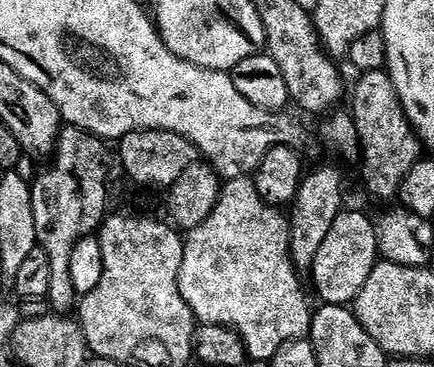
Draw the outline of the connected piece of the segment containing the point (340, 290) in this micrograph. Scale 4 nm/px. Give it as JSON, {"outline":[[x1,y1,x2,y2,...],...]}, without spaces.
{"outline":[[343,210,335,218,331,231,327,232,311,271,320,301,330,306,347,306,354,303,379,260,377,250,377,229,372,217,369,218,361,212]]}

